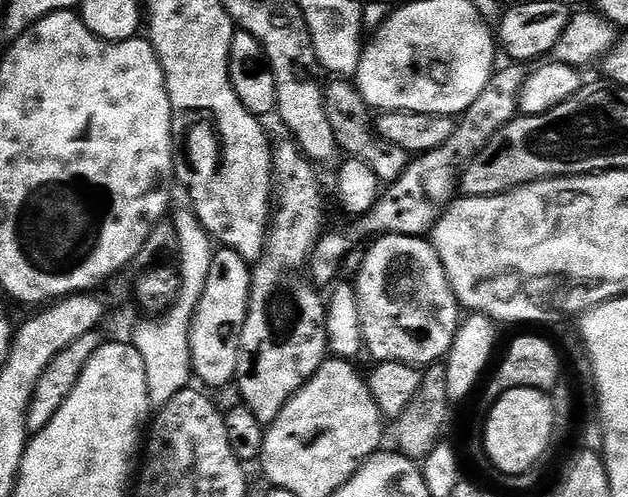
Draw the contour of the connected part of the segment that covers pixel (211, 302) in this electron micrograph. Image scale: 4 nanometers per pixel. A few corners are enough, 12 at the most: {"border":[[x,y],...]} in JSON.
{"border":[[214,252],[191,327],[202,386],[234,384],[253,267]]}

